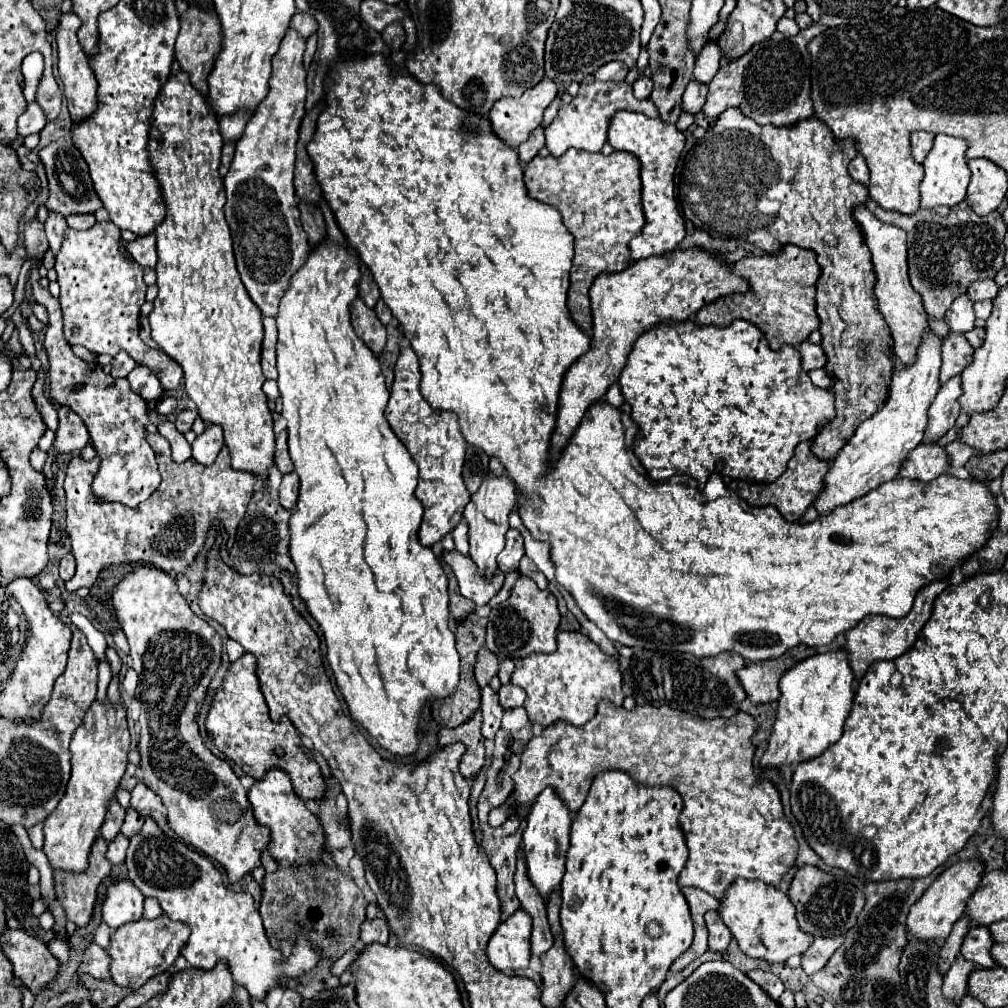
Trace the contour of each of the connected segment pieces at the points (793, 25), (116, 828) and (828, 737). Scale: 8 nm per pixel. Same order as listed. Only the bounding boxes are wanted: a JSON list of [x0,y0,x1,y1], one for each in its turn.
[[778,17,800,37],[100,801,126,841],[762,647,856,767]]

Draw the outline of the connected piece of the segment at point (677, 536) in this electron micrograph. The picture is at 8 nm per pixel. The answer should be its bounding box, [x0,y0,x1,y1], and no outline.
[308,57,998,661]

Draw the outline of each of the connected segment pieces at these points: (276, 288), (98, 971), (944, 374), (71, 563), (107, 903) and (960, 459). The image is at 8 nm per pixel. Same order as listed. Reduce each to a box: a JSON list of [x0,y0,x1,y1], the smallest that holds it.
[[224,31,308,317],[80,943,112,981],[940,333,974,383],[60,553,76,581],[102,881,144,929],[944,441,974,467]]

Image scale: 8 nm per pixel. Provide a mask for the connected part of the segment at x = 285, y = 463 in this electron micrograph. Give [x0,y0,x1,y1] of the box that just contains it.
[276,431,294,473]

